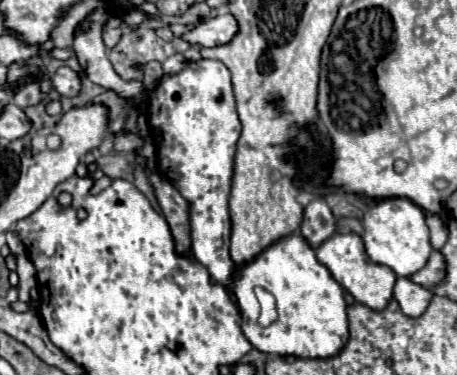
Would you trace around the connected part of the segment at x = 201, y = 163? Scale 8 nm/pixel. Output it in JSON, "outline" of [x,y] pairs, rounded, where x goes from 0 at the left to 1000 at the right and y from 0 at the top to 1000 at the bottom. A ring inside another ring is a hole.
{"outline":[[[438,157],[416,163],[394,195],[359,200],[350,221],[333,243],[337,253],[324,259],[324,339],[328,365],[341,387],[341,440],[346,461],[376,483],[381,499],[398,515],[398,525],[416,547],[416,637],[420,637],[420,675],[425,685],[455,717],[460,744],[468,755],[481,755],[490,771],[499,771],[516,792],[516,813],[530,845],[530,888],[538,904],[573,941],[591,947],[630,947],[630,952],[731,952],[744,941],[753,915],[761,909],[761,851],[757,851],[757,803],[753,803],[753,771],[726,744],[722,723],[691,691],[687,664],[678,648],[656,627],[639,621],[608,643],[600,643],[591,659],[582,659],[573,675],[565,675],[551,696],[534,707],[516,707],[503,685],[503,621],[508,595],[499,573],[499,520],[503,520],[503,488],[508,488],[508,456],[512,456],[512,408],[516,408],[516,376],[525,365],[525,317],[516,301],[516,269],[508,248],[503,221],[503,189],[481,163]],[[556,765],[578,765],[600,781],[608,808],[608,856],[591,872],[573,877],[560,867],[569,813],[556,787]]]}

